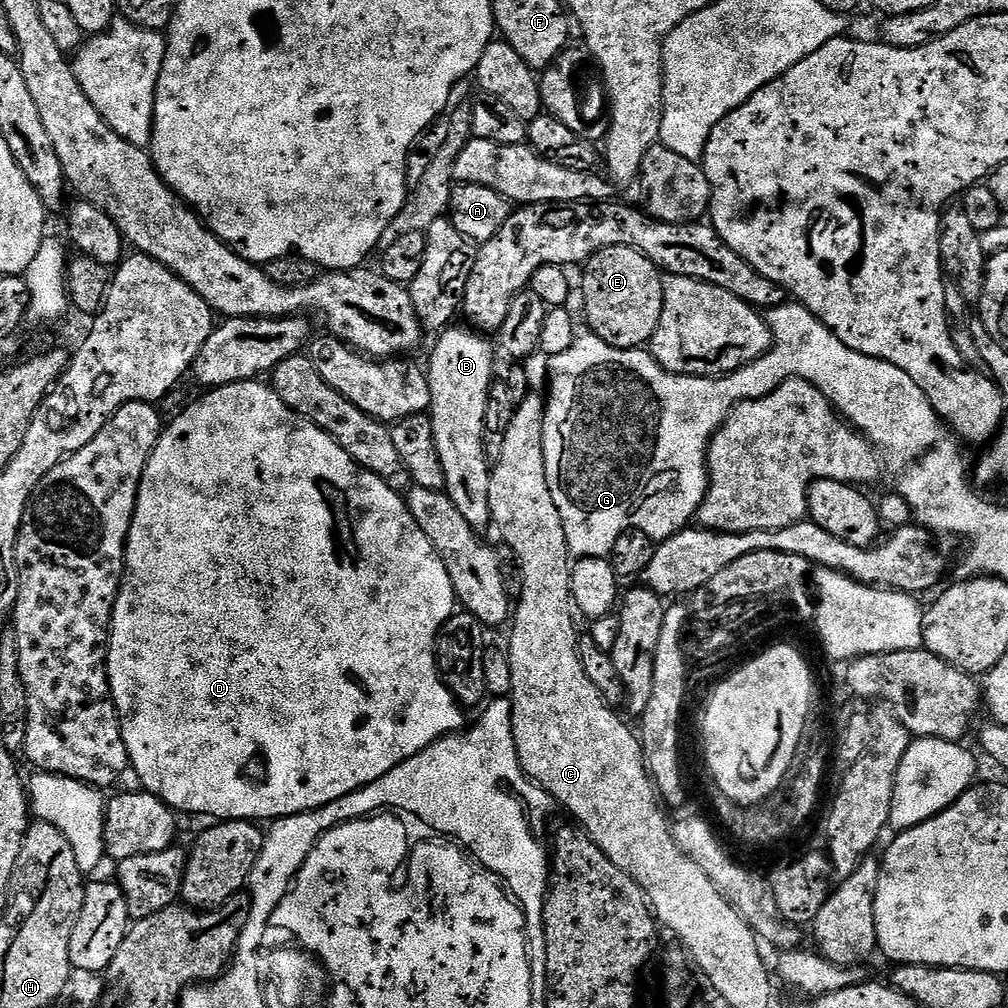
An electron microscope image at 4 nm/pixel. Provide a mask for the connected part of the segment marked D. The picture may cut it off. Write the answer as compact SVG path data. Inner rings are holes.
M259 379L243 380L237 384L223 384L221 388L205 391L201 400L196 400L185 412L180 412L172 420L172 425L165 427L160 434L158 446L154 446L154 454L150 454L150 462L144 471L140 483L140 493L136 499L136 516L128 531L128 548L124 551L124 582L120 585L120 593L112 611L112 630L108 650L108 681L112 687L112 698L118 702L120 729L128 747L130 767L140 776L140 783L149 792L156 793L165 800L177 813L193 812L196 816L213 816L213 821L251 820L253 822L273 822L284 816L298 815L302 812L313 812L316 809L333 804L343 796L349 796L360 788L372 784L378 778L394 770L402 762L414 758L422 750L453 732L465 727L465 709L457 704L452 691L440 677L440 668L436 665L436 642L448 621L452 619L458 608L456 591L450 582L450 574L446 574L444 559L438 550L422 532L422 526L414 522L414 514L410 514L408 501L401 493L388 485L388 481L378 474L361 468L342 450L340 443L329 432L323 432L317 424L298 415L282 398L278 398L271 386Z

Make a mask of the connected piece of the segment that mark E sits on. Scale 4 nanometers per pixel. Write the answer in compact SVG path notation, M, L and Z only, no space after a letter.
M630 246L603 248L583 265L584 316L591 335L615 348L643 349L658 330L664 305L665 273L646 254Z

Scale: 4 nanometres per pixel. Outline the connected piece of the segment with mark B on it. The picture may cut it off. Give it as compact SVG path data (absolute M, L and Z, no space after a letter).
M449 326L439 333L437 340L440 341L432 352L432 361L426 364L432 399L430 415L438 458L442 458L442 470L446 470L444 488L448 497L472 528L484 530L492 524L492 468L484 452L484 419L488 413L488 392L494 383L492 344L487 335L471 327L456 327Z

